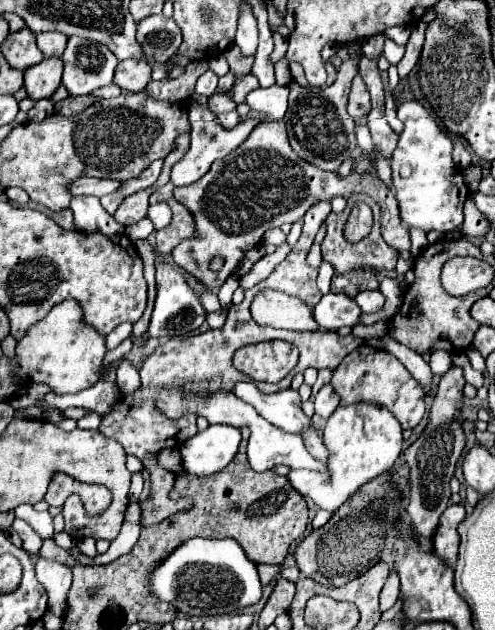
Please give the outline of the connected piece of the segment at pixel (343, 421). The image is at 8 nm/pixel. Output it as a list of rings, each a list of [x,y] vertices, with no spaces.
[[[354,403],[338,407],[326,423],[324,445],[330,449],[330,463],[326,473],[307,469],[291,470],[288,481],[304,497],[310,497],[318,507],[336,511],[356,489],[374,477],[390,471],[402,451],[402,427],[398,419],[382,405]]]

